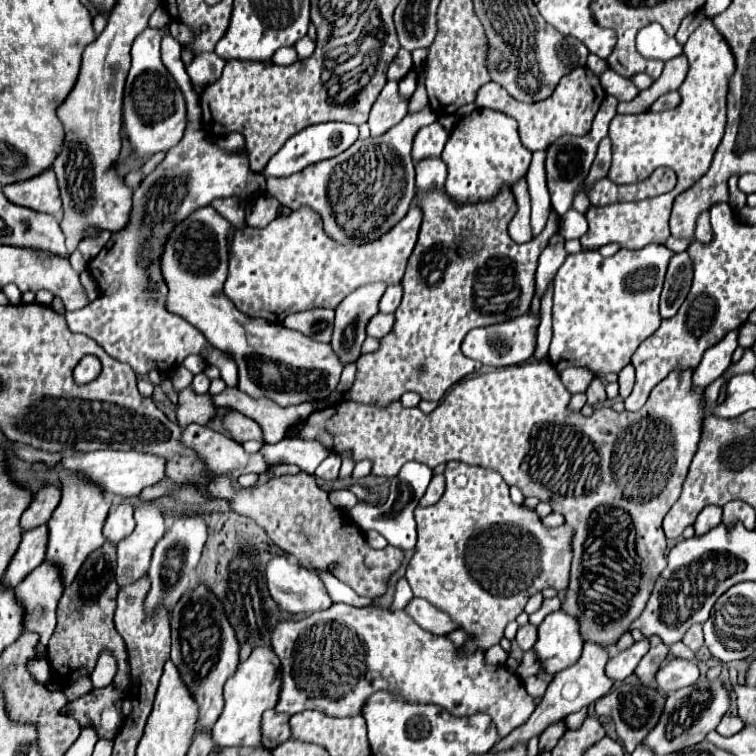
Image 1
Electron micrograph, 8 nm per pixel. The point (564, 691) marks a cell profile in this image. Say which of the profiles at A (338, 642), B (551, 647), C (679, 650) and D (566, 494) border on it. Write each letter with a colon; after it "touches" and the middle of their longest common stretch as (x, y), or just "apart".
A: touches (519, 725)
B: touches (574, 662)
C: apart
D: touches (600, 645)

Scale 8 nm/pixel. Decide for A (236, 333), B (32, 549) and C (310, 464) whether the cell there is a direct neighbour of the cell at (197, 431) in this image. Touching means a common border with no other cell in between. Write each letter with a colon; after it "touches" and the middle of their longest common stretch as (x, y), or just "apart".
A: apart
B: apart
C: touches (265, 457)

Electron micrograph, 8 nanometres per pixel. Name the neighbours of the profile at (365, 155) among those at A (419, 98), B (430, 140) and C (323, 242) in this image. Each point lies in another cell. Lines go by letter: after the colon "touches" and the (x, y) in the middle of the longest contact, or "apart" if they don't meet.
A: touches (419, 109)
B: touches (414, 138)
C: touches (338, 240)

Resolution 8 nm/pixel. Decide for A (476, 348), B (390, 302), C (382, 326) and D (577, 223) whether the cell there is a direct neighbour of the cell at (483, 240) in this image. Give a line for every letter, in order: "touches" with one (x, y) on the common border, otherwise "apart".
A: touches (484, 326)
B: touches (401, 297)
C: touches (392, 327)
D: touches (558, 224)

